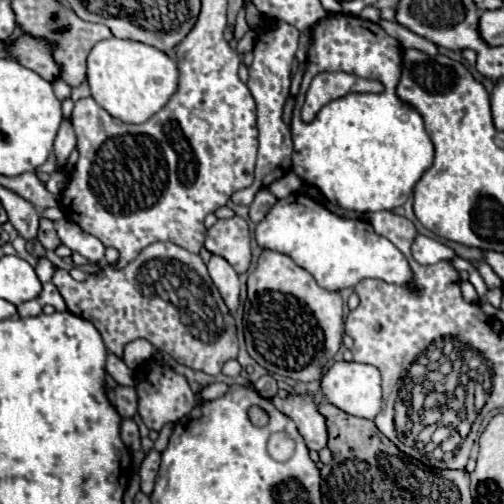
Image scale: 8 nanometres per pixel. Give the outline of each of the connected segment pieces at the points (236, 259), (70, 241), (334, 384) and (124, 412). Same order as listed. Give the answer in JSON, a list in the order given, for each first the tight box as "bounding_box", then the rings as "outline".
[{"bounding_box":[206,216,250,274],"outline":[[[240,216],[218,220],[206,238],[206,250],[222,256],[238,274],[250,266],[250,230],[248,223]]]},{"bounding_box":[56,220,104,262],"outline":[[[58,220],[56,222],[56,232],[62,240],[62,244],[66,244],[72,252],[78,252],[82,254],[86,260],[90,262],[104,262],[104,244],[92,236],[92,234],[86,234],[78,228],[78,224],[70,222],[70,220]]]},{"bounding_box":[322,362,382,420],"outline":[[[336,362],[328,374],[322,378],[322,392],[324,396],[344,410],[346,414],[374,420],[382,406],[382,388],[380,388],[380,372],[370,364],[358,364],[358,362]]]},{"bounding_box":[114,386,138,418],"outline":[[[116,386],[116,390],[114,390],[114,406],[116,406],[120,416],[132,418],[136,414],[136,406],[138,406],[134,386]]]}]

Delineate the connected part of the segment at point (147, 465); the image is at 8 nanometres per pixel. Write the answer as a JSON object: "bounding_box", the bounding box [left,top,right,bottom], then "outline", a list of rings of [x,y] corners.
{"bounding_box":[138,450,160,494],"outline":[[[150,450],[140,468],[138,468],[138,476],[140,476],[140,486],[142,486],[142,492],[144,494],[150,494],[152,488],[154,488],[154,480],[156,480],[156,474],[158,474],[158,468],[160,468],[160,452],[156,450]]]}

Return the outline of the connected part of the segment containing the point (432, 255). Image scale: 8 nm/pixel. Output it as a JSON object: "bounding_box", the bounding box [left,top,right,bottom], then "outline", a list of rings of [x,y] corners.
{"bounding_box":[412,236,454,264],"outline":[[[418,236],[418,238],[414,240],[414,244],[412,244],[412,256],[414,256],[416,262],[420,262],[420,264],[436,264],[438,260],[452,258],[454,252],[452,252],[448,246],[436,242],[436,240],[432,240],[432,238]]]}

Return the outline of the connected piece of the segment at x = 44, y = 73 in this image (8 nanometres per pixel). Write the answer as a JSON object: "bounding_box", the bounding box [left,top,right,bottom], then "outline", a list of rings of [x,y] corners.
{"bounding_box":[10,34,58,82],"outline":[[[22,34],[10,48],[12,56],[26,68],[38,72],[44,80],[52,82],[58,78],[58,64],[52,58],[52,46],[46,40],[36,40],[28,34]]]}

